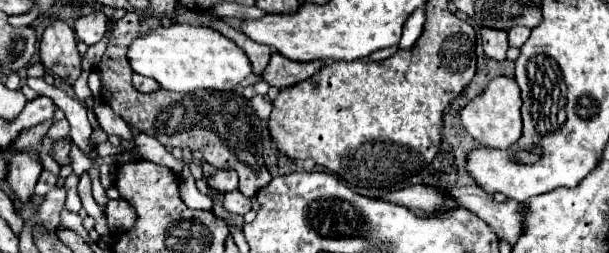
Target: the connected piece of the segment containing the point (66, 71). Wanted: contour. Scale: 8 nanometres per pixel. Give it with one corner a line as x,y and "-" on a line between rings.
54,20
40,42
42,64
60,76
66,84
74,84
80,76
80,54
76,48
76,34
64,20

